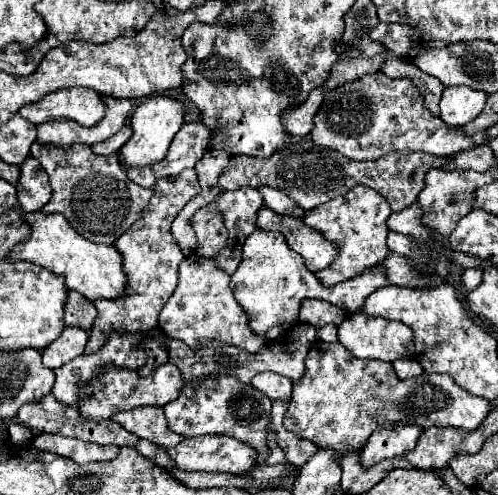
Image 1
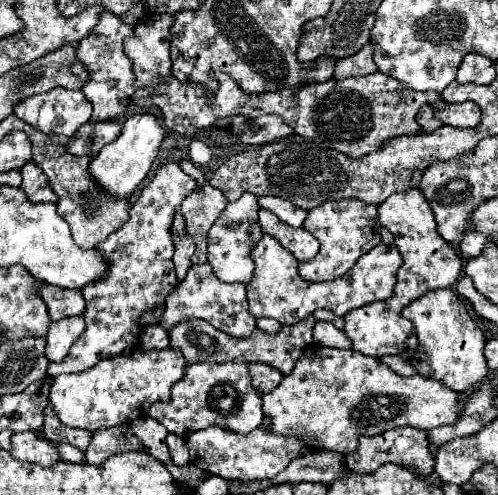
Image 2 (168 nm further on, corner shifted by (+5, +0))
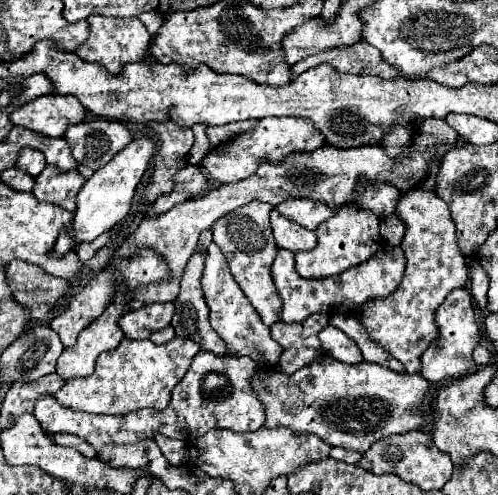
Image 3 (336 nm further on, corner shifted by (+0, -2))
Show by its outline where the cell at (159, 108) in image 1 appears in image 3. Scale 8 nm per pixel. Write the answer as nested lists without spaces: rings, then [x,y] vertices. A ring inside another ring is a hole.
[[[139,137],[133,139],[127,147],[123,147],[105,167],[97,169],[83,185],[83,189],[77,195],[77,211],[73,217],[71,231],[73,235],[69,237],[69,231],[61,231],[57,245],[53,249],[53,255],[63,255],[69,249],[77,247],[83,241],[93,241],[101,233],[113,229],[131,209],[131,201],[135,195],[135,189],[147,171],[147,165],[155,153],[155,143],[151,137]]]

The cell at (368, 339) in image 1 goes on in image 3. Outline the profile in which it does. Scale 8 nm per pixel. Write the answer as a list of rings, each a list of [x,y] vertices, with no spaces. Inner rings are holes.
[[[423,187],[407,191],[395,207],[395,215],[405,223],[405,237],[401,249],[407,259],[405,277],[395,293],[383,299],[371,299],[357,309],[357,321],[365,327],[367,335],[399,359],[407,373],[419,373],[421,355],[437,337],[435,309],[443,303],[447,293],[457,287],[465,287],[469,279],[469,267],[465,257],[457,249],[455,225],[449,215],[449,207]]]

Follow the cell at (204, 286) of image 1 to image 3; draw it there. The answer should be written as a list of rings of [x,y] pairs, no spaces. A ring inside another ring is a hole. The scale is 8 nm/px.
[[[211,243],[209,249],[207,249],[207,259],[205,259],[205,271],[203,271],[203,277],[201,277],[201,287],[203,287],[203,293],[205,293],[207,307],[211,311],[209,313],[211,327],[219,333],[219,337],[223,341],[227,341],[229,355],[233,355],[233,357],[247,355],[259,367],[277,367],[279,355],[281,355],[281,347],[271,339],[269,327],[263,325],[261,317],[257,315],[257,311],[253,309],[249,299],[245,297],[245,293],[237,285],[237,281],[233,279],[225,257],[221,255],[221,251],[219,251],[219,247],[215,243]]]

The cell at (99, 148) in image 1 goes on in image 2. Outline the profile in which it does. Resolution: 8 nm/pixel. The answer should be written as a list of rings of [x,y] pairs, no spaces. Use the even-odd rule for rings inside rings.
[[[102,121],[102,123],[84,123],[70,139],[68,153],[76,157],[96,157],[100,149],[118,139],[122,127],[116,121]]]

